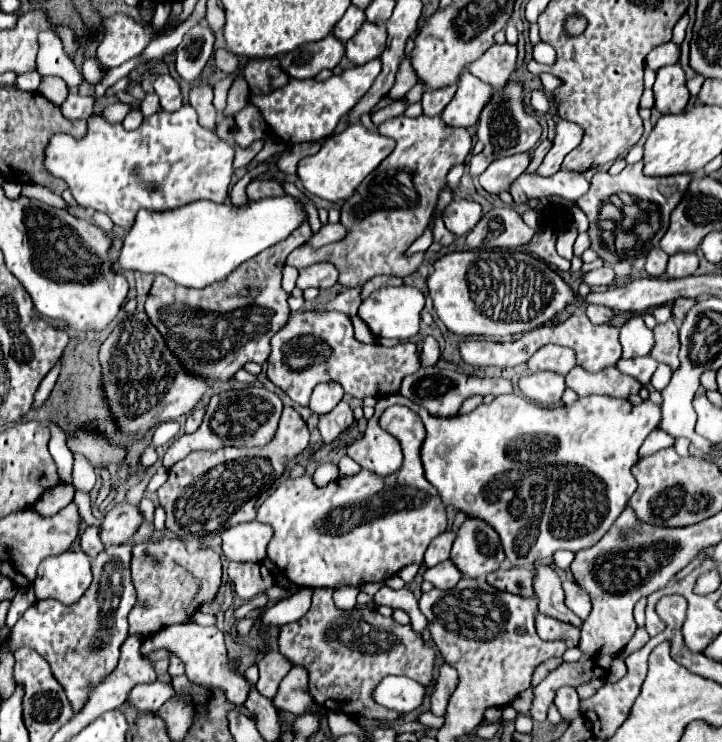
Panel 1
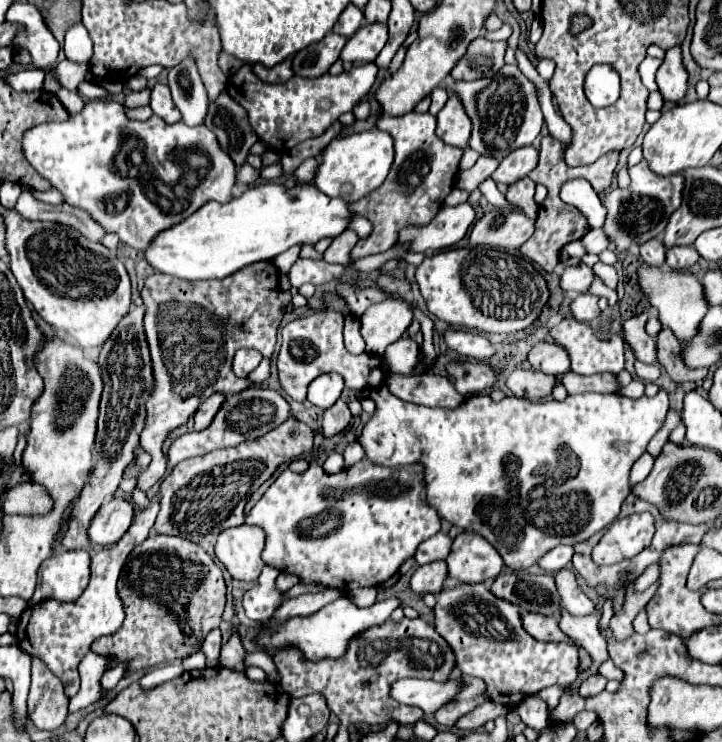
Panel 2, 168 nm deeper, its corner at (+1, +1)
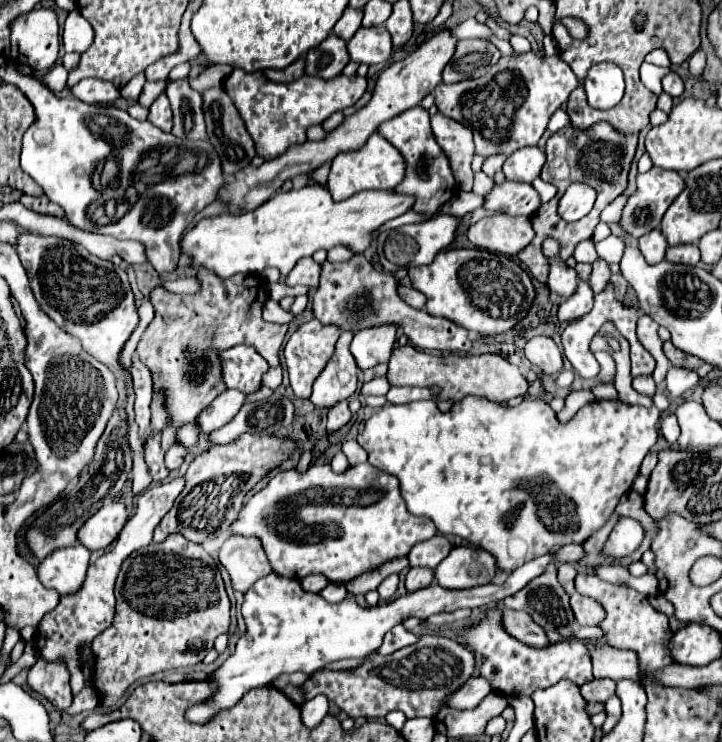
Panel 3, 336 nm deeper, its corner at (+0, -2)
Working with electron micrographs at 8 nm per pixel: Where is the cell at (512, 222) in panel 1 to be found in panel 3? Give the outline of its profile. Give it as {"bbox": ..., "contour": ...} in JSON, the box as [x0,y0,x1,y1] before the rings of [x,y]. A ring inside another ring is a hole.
{"bbox":[467,214,535,256],"contour":[[[495,214],[479,220],[477,224],[471,224],[467,236],[477,248],[515,256],[535,238],[535,230],[531,220],[525,216],[511,218],[505,214]]]}

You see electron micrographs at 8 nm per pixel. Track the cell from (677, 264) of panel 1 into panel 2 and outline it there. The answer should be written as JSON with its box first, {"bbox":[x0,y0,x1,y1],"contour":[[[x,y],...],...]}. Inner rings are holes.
{"bbox":[666,245,700,269],"contour":[[[688,245],[688,247],[670,247],[666,251],[666,265],[670,269],[690,269],[700,259],[700,253]]]}

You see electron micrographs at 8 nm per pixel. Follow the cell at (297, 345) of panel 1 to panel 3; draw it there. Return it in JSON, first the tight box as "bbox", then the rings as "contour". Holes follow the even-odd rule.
{"bbox":[285,318,341,398],"contour":[[[315,318],[311,322],[301,324],[291,334],[289,342],[285,344],[285,362],[287,362],[289,382],[291,382],[291,388],[293,388],[297,398],[309,398],[311,396],[311,386],[313,386],[315,378],[321,374],[321,370],[327,366],[327,362],[335,354],[335,344],[337,344],[339,334],[341,334],[341,330],[337,326],[333,326],[333,324],[325,326],[325,324],[317,322]]]}

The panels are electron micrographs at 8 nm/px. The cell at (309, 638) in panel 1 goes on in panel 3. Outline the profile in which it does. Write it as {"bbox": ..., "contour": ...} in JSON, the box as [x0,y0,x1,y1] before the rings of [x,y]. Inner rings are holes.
{"bbox":[301,634,475,718],"contour":[[[421,634],[411,646],[405,646],[393,654],[379,654],[377,650],[365,656],[363,664],[351,670],[333,670],[313,674],[301,688],[305,700],[325,694],[329,702],[335,702],[347,716],[355,718],[385,718],[391,710],[405,712],[407,718],[435,716],[441,700],[457,690],[461,682],[471,678],[475,668],[475,656],[455,640]]]}

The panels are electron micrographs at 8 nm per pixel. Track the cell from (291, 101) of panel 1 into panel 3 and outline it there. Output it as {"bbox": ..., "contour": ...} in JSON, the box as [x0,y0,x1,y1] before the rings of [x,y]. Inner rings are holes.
{"bbox":[225,68,367,160],"contour":[[[235,68],[229,78],[225,80],[225,92],[229,94],[229,98],[233,100],[233,104],[237,106],[239,114],[243,116],[245,120],[245,126],[247,126],[247,132],[251,134],[253,142],[255,142],[255,150],[259,156],[263,156],[265,160],[273,160],[277,156],[281,156],[283,152],[287,152],[291,146],[297,146],[301,142],[307,140],[305,132],[309,126],[313,124],[323,124],[333,112],[339,112],[339,110],[345,110],[349,106],[353,106],[367,90],[367,78],[363,76],[345,76],[345,74],[339,74],[331,80],[321,80],[321,78],[313,78],[313,76],[303,76],[295,82],[289,82],[289,84],[277,84],[277,82],[271,82],[265,78],[263,72],[245,72],[241,68]]]}

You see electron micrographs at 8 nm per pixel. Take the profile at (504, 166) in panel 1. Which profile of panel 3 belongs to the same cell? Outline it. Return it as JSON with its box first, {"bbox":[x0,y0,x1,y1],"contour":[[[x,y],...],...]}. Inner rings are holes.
{"bbox":[503,146,545,182],"contour":[[[531,146],[531,148],[521,148],[521,150],[513,152],[505,160],[503,172],[509,180],[533,182],[539,176],[543,164],[545,164],[545,152],[537,146]]]}

